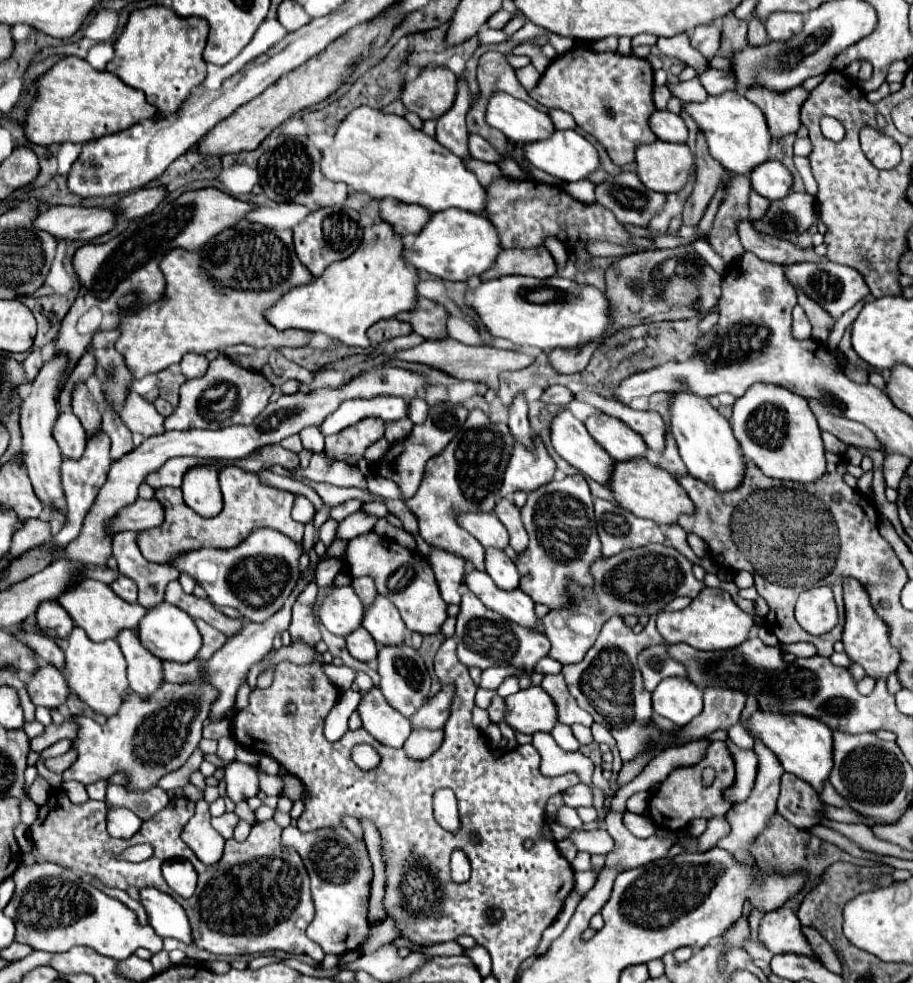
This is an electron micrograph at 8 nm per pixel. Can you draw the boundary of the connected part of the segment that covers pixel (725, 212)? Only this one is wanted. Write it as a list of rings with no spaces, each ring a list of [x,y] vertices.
[[[730,173],[726,177],[726,191],[728,191],[726,201],[720,205],[714,219],[714,227],[708,233],[706,241],[726,263],[732,263],[738,261],[738,257],[742,257],[744,253],[742,243],[738,241],[736,223],[740,219],[748,219],[748,195],[750,195],[748,177]]]

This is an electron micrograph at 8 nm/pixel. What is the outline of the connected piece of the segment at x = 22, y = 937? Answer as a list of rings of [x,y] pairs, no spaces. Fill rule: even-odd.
[[[50,863],[18,867],[14,873],[16,891],[4,913],[16,923],[16,941],[30,945],[34,951],[64,953],[76,945],[92,947],[104,957],[122,961],[138,947],[150,953],[162,951],[162,939],[150,927],[136,923],[136,913],[118,899],[84,883],[76,873]]]

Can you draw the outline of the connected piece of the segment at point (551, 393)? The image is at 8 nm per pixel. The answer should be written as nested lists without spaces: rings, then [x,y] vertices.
[[[552,385],[546,389],[542,401],[544,403],[556,403],[556,405],[568,405],[570,401],[574,401],[574,393],[564,385]]]

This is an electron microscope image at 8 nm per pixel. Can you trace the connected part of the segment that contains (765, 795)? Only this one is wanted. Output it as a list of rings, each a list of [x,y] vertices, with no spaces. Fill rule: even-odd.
[[[756,743],[756,745],[754,745],[754,751],[756,751],[756,755],[758,755],[758,759],[760,759],[756,785],[754,785],[754,789],[752,789],[752,793],[750,793],[750,797],[748,797],[746,801],[736,803],[736,805],[728,811],[726,819],[728,819],[730,827],[732,827],[732,831],[728,833],[728,837],[724,837],[724,839],[718,841],[718,847],[724,847],[726,851],[734,853],[734,857],[738,857],[740,861],[746,861],[746,863],[752,863],[752,861],[754,861],[754,857],[752,857],[752,853],[750,853],[750,845],[752,845],[754,837],[766,827],[768,817],[776,813],[776,797],[778,797],[778,791],[780,791],[780,777],[782,777],[782,773],[784,773],[784,769],[778,765],[778,759],[776,759],[772,753],[768,753],[768,749],[766,749],[764,745],[758,745],[758,743]]]

